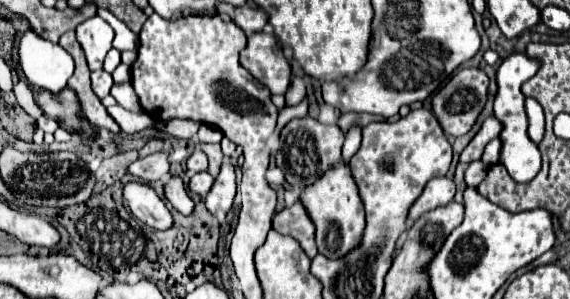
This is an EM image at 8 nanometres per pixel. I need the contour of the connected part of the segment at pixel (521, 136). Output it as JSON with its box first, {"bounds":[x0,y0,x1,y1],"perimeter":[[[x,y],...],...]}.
{"bounds":[494,53,542,183],"perimeter":[[[524,53],[506,57],[498,67],[498,93],[494,101],[494,117],[502,123],[500,163],[508,169],[510,177],[518,183],[532,181],[538,175],[538,169],[542,165],[538,145],[528,137],[528,117],[524,109],[524,93],[520,89],[522,83],[528,81],[536,71],[538,71],[538,63],[534,59],[528,59]]]}

